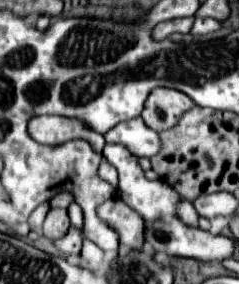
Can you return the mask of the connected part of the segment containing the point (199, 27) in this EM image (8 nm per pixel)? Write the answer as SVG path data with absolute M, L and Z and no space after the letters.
M195 19L191 33L193 35L205 35L205 33L213 33L219 29L221 29L221 23L217 19Z

